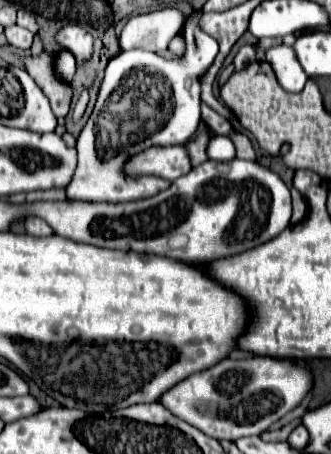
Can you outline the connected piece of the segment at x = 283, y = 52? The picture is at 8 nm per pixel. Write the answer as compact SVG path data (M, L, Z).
M288 45L270 47L266 51L266 61L272 65L276 77L286 77L286 87L292 87L292 93L300 93L306 85L306 71L302 69L296 51Z

